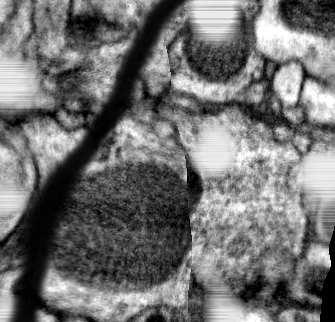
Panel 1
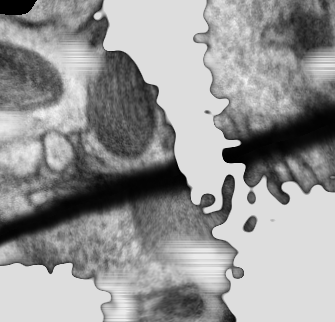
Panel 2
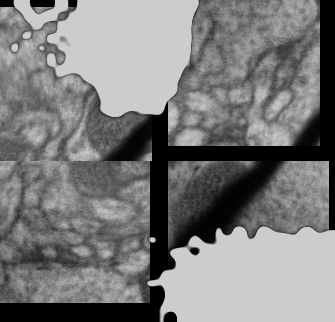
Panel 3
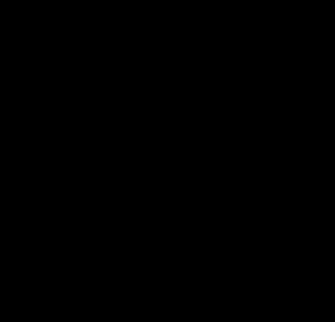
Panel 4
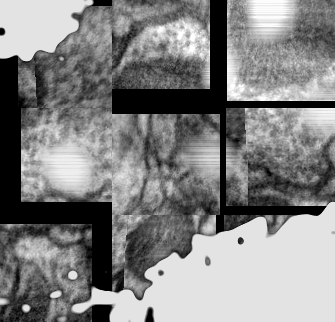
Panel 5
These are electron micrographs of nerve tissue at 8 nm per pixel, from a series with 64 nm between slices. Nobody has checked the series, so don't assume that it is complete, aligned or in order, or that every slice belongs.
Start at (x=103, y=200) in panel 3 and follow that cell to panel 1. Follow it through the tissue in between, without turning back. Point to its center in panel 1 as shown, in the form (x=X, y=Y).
(x=73, y=59)

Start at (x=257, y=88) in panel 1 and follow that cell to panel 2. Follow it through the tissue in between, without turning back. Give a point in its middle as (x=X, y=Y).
(x=98, y=168)

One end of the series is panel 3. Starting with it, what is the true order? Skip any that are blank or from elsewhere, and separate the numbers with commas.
3, 2, 1, 5

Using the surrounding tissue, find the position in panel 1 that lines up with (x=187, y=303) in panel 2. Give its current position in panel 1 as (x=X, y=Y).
(x=152, y=321)

